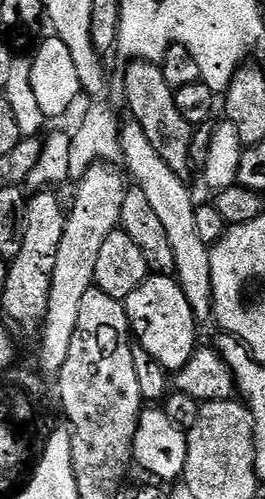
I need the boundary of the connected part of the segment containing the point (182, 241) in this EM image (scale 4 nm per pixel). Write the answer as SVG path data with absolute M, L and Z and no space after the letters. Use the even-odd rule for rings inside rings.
M126 121L120 131L121 149L123 151L124 169L127 171L128 177L135 181L136 189L141 190L147 200L151 203L151 208L155 211L155 216L159 216L159 222L163 224L163 228L167 231L167 240L171 240L171 252L175 254L175 277L178 284L183 288L183 296L187 296L187 304L191 304L193 315L199 320L209 320L213 317L213 295L209 288L211 280L211 260L209 259L210 247L203 244L203 239L197 235L195 225L195 212L197 206L193 202L193 194L188 190L186 179L180 178L175 172L171 172L171 168L167 168L166 162L159 156L159 152L155 152L155 148L151 144L151 140L147 140L143 128L139 128L139 124L135 121Z

